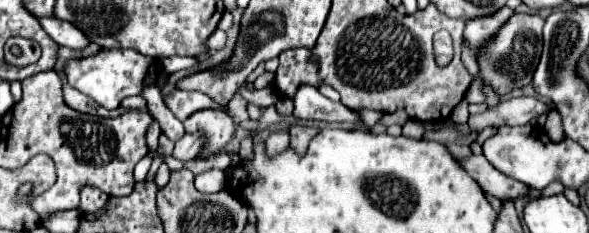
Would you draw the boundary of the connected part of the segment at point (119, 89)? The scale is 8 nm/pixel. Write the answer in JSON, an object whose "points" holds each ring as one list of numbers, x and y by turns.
{"points":[[102,49,98,51,96,55,90,55,90,57,82,57,82,59,70,59,64,67,64,73,66,73,66,79,68,79,68,85,82,91,84,95,92,97,98,105,102,105,104,109,118,109,120,101,128,95,140,95,142,89,156,81,158,79,158,63,154,59,150,59,148,55,142,55,134,49]]}

